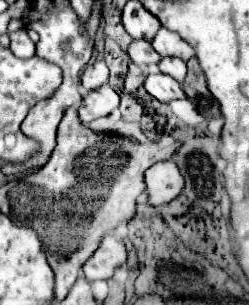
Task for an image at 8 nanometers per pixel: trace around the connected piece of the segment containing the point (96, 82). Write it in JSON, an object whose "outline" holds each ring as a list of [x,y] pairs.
{"outline":[[[99,58],[99,60],[95,60],[93,64],[89,64],[89,66],[85,68],[85,72],[83,72],[83,76],[81,76],[81,84],[83,84],[85,90],[95,90],[95,88],[103,86],[103,84],[107,82],[107,78],[109,78],[109,68],[107,68],[107,64]]]}

